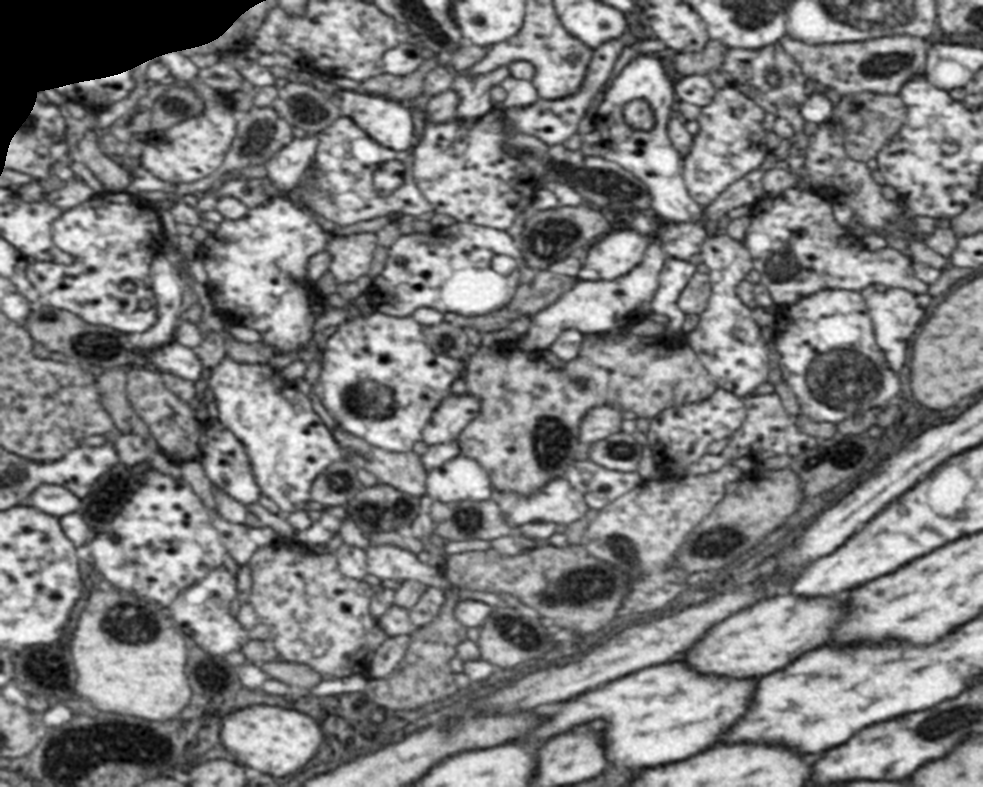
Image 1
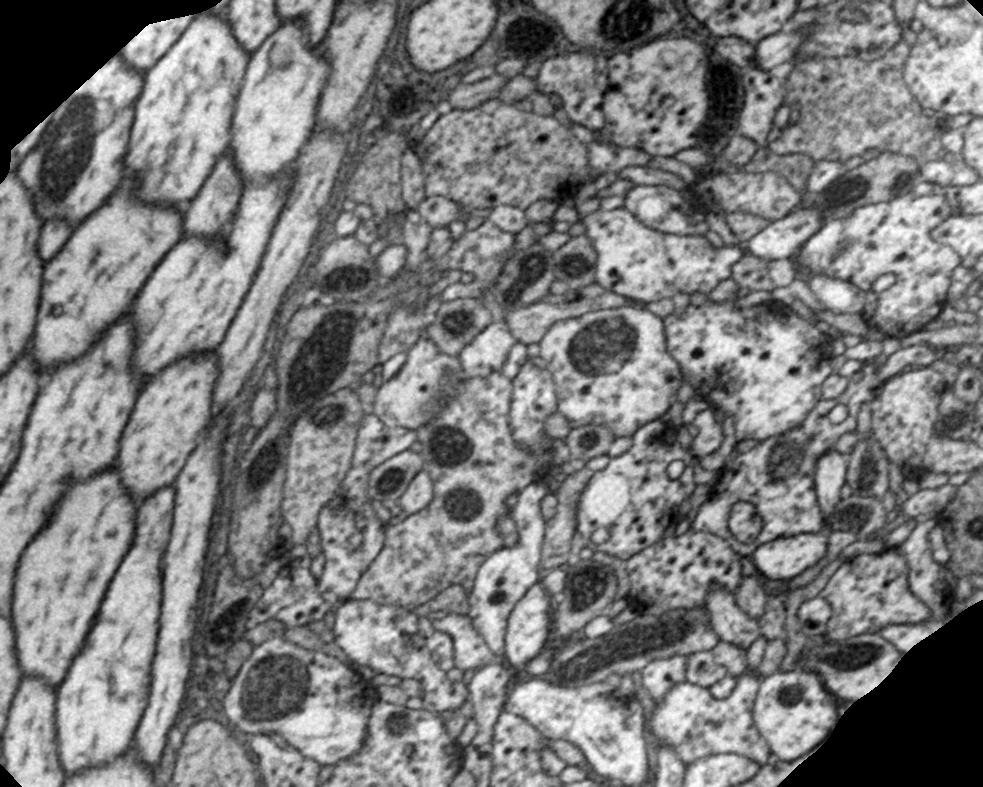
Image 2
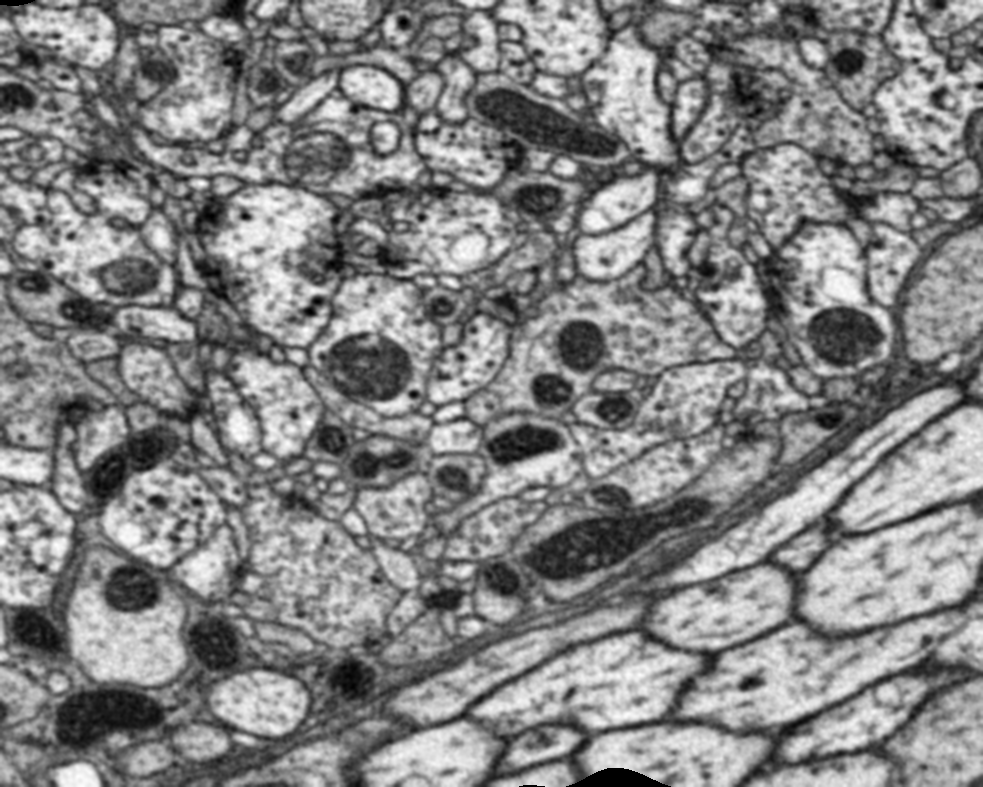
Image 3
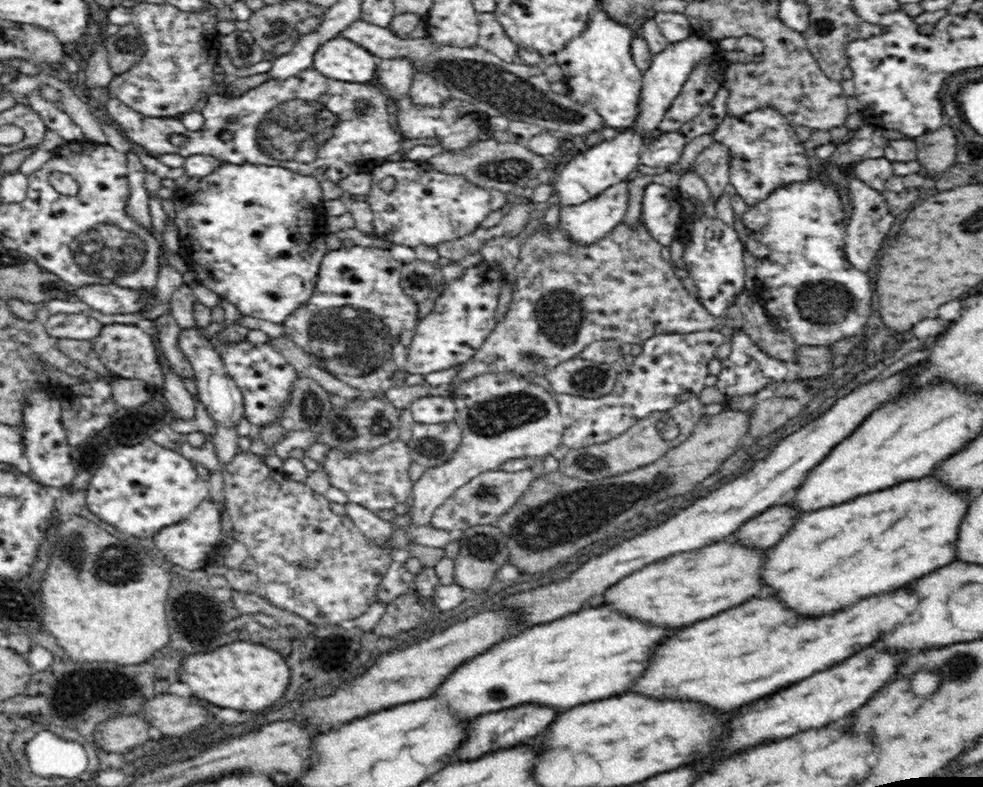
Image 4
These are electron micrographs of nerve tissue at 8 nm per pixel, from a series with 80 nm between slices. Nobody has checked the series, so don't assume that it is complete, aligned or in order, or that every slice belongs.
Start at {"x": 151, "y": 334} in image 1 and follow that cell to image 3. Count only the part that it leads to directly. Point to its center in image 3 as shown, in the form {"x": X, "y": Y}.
{"x": 159, "y": 233}

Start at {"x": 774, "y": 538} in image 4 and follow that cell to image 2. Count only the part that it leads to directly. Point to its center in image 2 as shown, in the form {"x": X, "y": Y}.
{"x": 102, "y": 695}

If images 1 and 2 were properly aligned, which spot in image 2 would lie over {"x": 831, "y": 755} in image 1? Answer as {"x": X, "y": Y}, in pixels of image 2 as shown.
{"x": 23, "y": 407}

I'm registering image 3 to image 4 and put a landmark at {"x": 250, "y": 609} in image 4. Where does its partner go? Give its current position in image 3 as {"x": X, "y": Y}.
{"x": 264, "y": 633}

